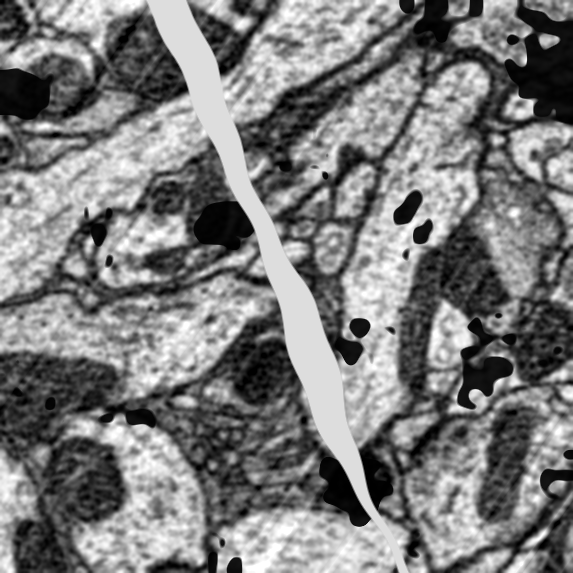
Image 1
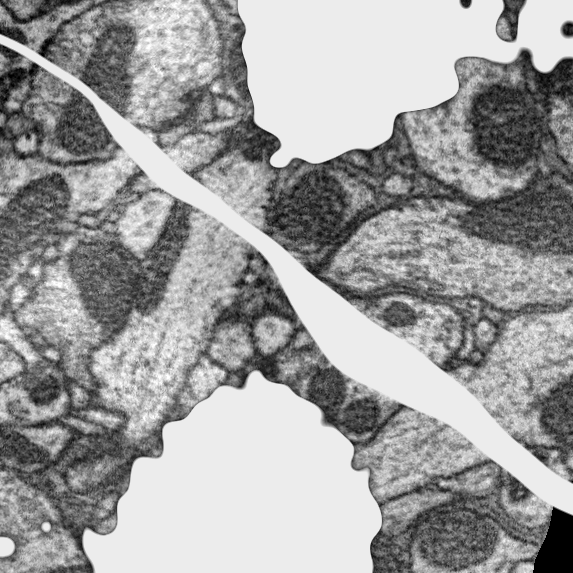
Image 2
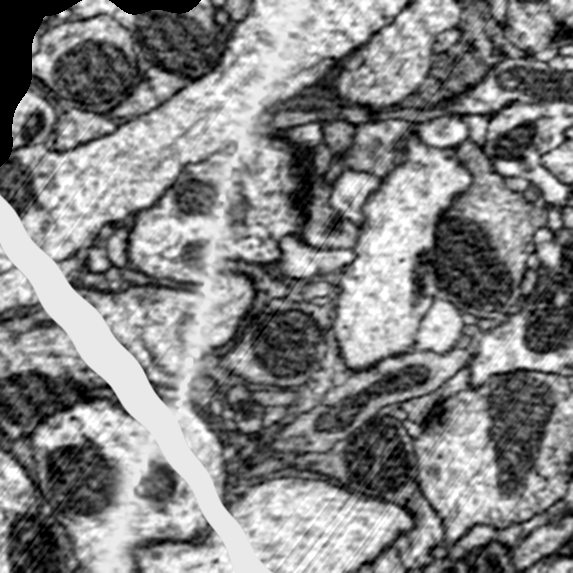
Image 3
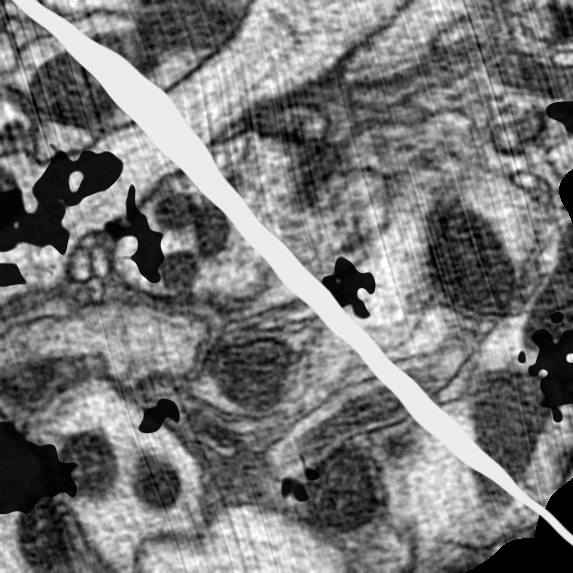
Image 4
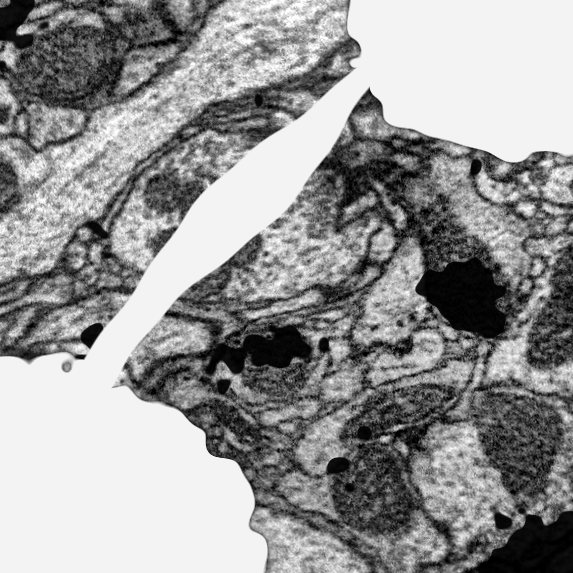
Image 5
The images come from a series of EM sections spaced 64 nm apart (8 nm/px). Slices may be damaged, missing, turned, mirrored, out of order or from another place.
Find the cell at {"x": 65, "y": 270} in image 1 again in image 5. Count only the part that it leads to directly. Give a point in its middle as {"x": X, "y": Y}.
{"x": 76, "y": 257}

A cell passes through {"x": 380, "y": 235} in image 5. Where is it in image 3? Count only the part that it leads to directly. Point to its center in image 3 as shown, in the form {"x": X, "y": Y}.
{"x": 350, "y": 192}

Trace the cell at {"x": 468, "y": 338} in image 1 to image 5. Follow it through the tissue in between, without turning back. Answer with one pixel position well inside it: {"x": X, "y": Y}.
{"x": 428, "y": 352}

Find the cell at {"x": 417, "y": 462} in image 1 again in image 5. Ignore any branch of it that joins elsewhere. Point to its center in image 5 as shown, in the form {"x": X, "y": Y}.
{"x": 517, "y": 476}

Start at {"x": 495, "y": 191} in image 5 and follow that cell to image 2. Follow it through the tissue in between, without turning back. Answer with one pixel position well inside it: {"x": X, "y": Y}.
{"x": 39, "y": 394}

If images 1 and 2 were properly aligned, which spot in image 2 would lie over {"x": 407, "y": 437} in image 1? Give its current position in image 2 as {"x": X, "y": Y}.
{"x": 210, "y": 102}

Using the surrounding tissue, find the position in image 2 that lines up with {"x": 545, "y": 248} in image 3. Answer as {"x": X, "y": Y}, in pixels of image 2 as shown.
{"x": 29, "y": 289}

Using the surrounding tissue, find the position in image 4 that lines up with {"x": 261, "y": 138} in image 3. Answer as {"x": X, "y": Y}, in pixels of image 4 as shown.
{"x": 266, "y": 139}

